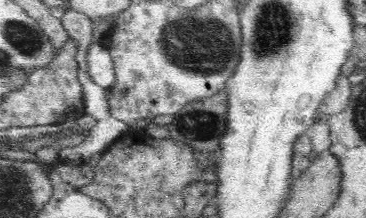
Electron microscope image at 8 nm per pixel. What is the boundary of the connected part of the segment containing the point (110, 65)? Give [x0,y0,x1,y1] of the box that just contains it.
[82,43,115,88]

